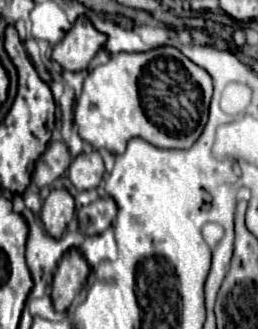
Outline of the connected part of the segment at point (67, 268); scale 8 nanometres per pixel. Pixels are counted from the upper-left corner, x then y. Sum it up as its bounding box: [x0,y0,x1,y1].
[52,249,90,313]

